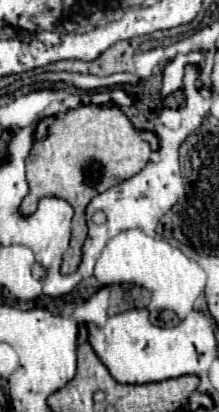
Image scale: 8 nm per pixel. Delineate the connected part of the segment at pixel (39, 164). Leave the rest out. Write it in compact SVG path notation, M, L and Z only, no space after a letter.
M81 105L67 111L49 127L47 139L33 145L35 159L27 161L29 199L37 203L43 197L59 197L75 209L71 243L61 263L63 275L77 271L81 263L81 247L87 237L87 203L101 191L107 191L109 187L139 173L149 163L149 155L158 148L159 141L154 132L135 129L117 107L97 105Z

